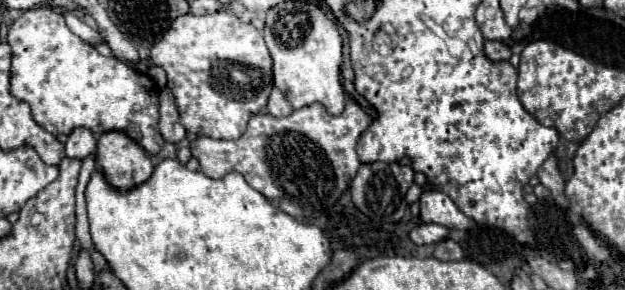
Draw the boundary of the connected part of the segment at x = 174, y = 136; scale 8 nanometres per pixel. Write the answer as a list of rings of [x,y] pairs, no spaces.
[[[169,87],[161,89],[159,93],[159,113],[159,133],[163,135],[163,139],[169,143],[179,143],[181,139],[185,139],[185,127],[179,123],[177,105],[173,103],[173,93],[169,91]]]

